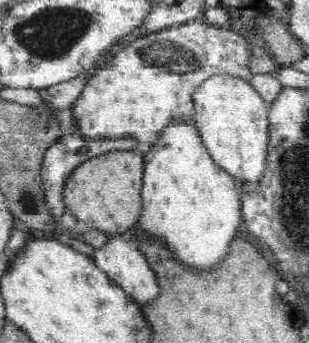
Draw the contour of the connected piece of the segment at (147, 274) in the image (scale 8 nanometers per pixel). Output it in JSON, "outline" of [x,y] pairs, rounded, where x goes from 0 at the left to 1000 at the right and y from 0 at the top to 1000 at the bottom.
{"outline":[[[385,682],[353,685],[340,714],[307,720],[298,752],[307,758],[314,781],[327,784],[362,825],[395,837],[453,889],[476,883],[476,878],[495,878],[508,866],[515,828],[508,828],[469,741],[443,720],[430,720],[405,691]]]}

